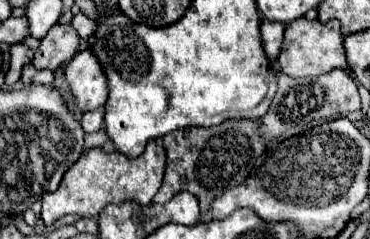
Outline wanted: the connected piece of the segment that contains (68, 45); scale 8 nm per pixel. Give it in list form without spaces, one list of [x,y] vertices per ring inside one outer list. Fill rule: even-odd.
[[[55,24],[49,30],[49,34],[41,40],[31,64],[35,68],[57,70],[59,66],[67,64],[75,56],[77,42],[79,42],[79,36],[71,28],[71,24]]]

